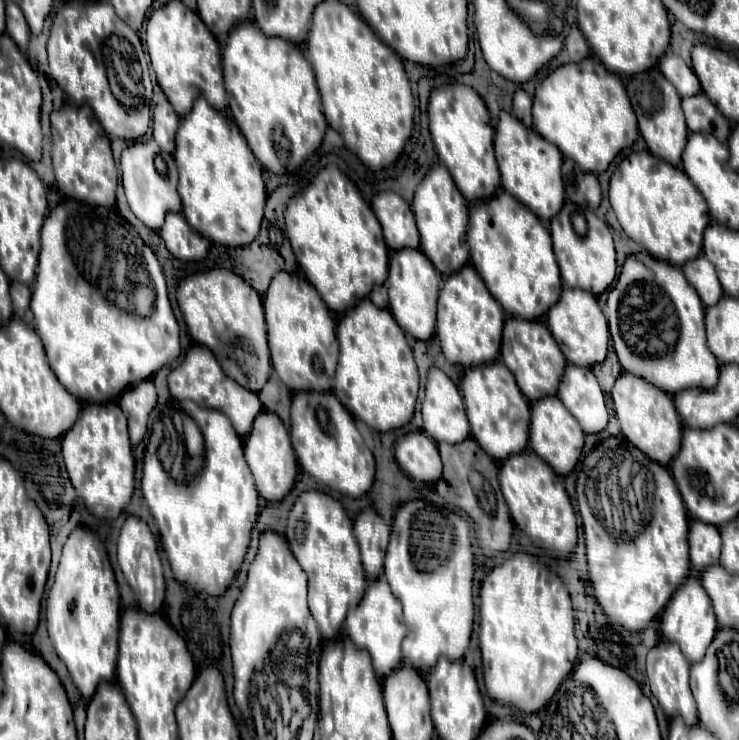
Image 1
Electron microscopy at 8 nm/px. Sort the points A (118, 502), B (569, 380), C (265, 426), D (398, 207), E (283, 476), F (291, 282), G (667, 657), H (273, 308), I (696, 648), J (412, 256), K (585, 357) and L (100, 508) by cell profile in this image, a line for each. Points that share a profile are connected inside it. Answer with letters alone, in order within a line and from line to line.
A L
B
C E
D
F H
G
I
J
K

